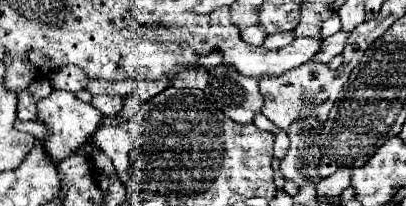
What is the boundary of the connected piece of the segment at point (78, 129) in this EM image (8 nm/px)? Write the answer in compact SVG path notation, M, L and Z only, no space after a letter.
M55 90L47 98L37 102L37 114L43 120L43 124L51 130L51 138L45 144L47 154L57 162L59 158L65 158L65 154L75 152L97 128L97 124L103 120L103 114L93 108L89 102L79 100L73 92L67 90Z

